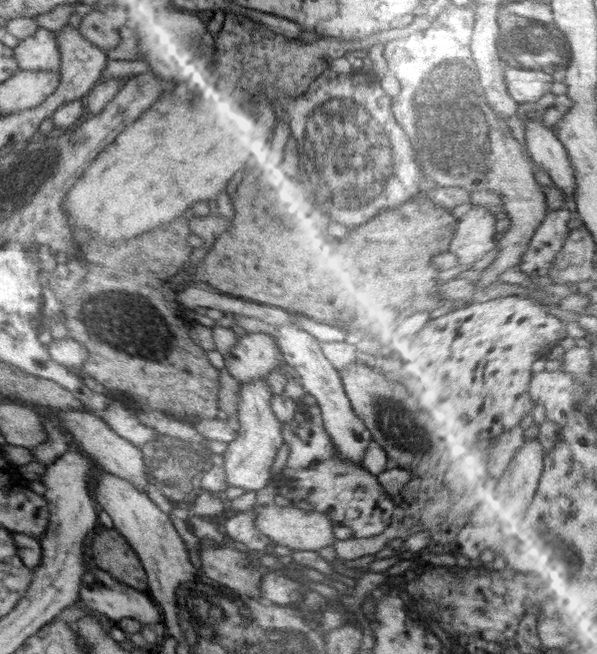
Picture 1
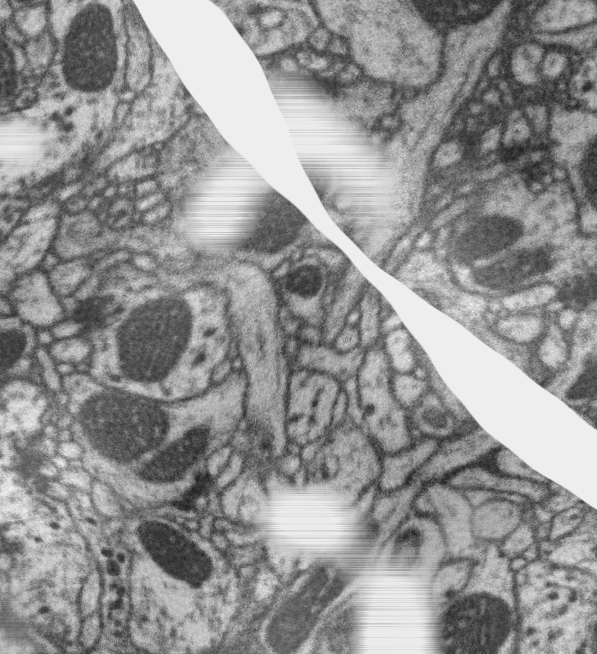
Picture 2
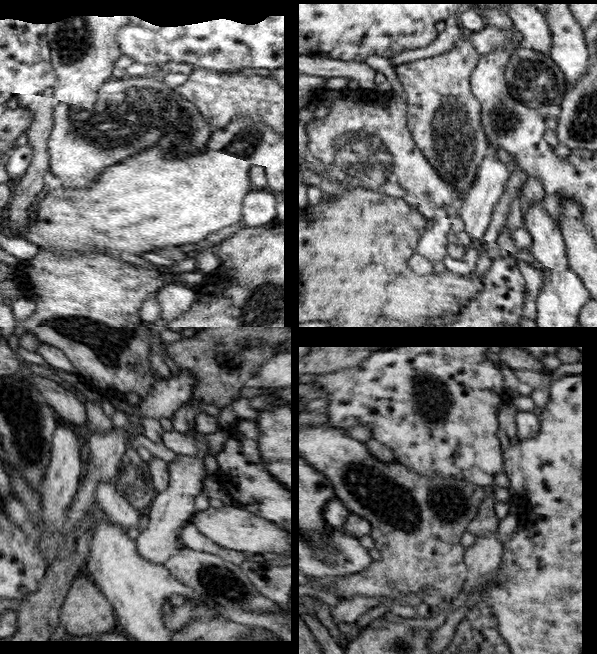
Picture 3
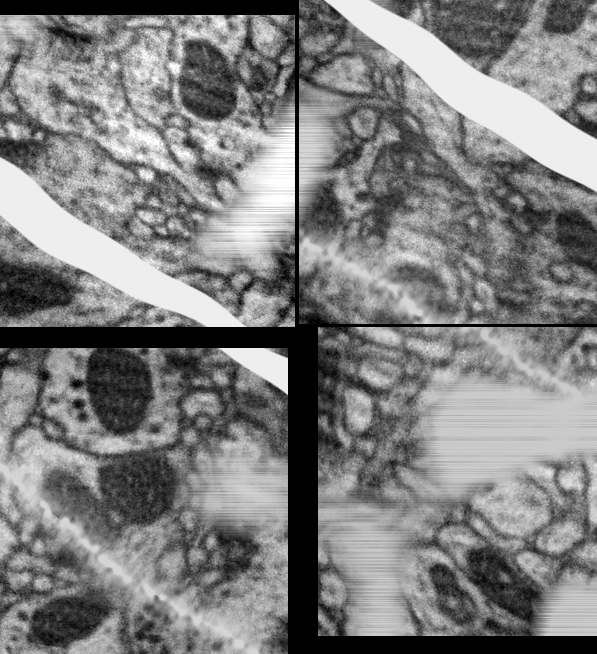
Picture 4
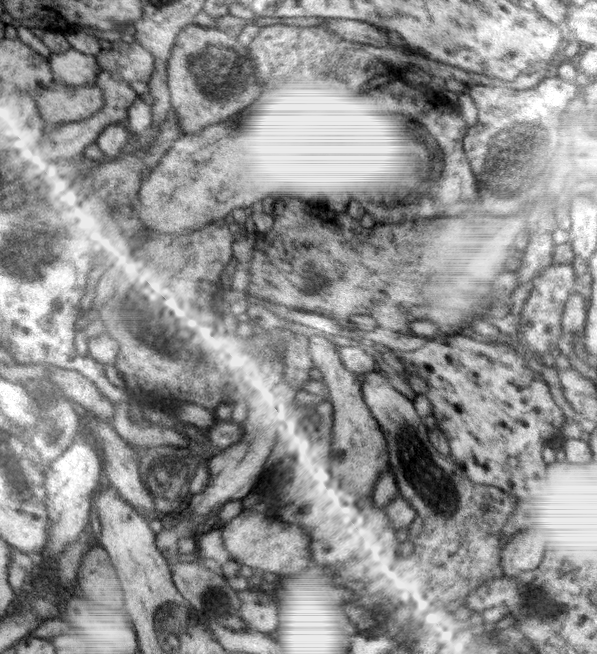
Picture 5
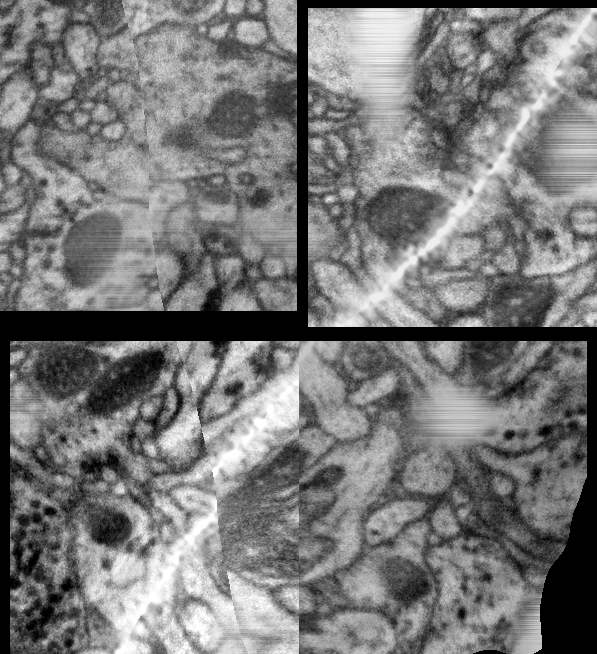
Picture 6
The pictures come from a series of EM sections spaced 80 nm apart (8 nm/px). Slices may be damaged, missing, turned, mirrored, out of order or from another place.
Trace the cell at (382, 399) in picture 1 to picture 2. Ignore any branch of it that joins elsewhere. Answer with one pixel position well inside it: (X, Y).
(142, 450)

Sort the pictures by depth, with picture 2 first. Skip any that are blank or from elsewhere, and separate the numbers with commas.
2, 4, 6, 3, 5, 1

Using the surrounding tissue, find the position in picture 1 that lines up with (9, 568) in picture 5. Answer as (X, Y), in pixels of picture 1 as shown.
(23, 556)

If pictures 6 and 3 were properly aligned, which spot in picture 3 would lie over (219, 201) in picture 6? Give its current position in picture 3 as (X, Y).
(276, 369)

